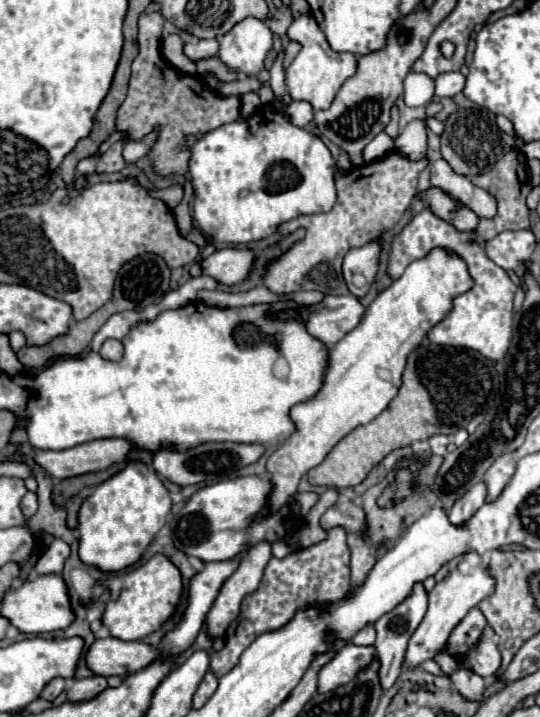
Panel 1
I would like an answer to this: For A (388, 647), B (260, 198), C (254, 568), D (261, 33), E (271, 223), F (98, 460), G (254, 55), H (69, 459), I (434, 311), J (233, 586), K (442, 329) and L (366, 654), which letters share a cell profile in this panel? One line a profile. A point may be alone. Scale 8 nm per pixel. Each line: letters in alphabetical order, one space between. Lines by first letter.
A
B E
C J
D G
F H
I
K
L

